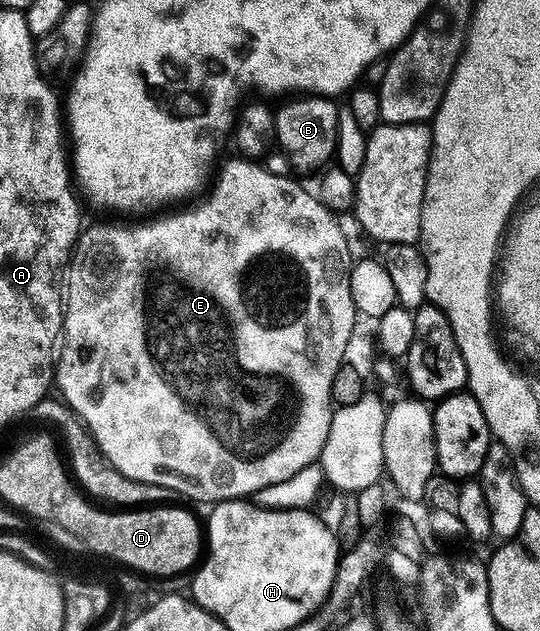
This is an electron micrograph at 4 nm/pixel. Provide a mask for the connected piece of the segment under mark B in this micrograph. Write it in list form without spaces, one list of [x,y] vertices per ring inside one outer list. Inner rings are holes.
[[[308,94],[303,98],[292,98],[284,103],[288,102],[289,104],[275,109],[276,142],[279,151],[284,151],[285,158],[300,172],[312,172],[320,167],[323,169],[329,163],[327,160],[331,161],[337,155],[336,143],[339,138],[337,101],[327,96]]]

